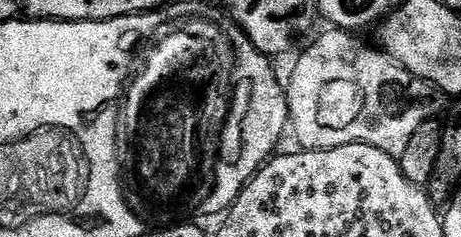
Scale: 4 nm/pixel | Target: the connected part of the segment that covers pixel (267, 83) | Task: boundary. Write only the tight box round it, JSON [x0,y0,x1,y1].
[210,25,290,217]

